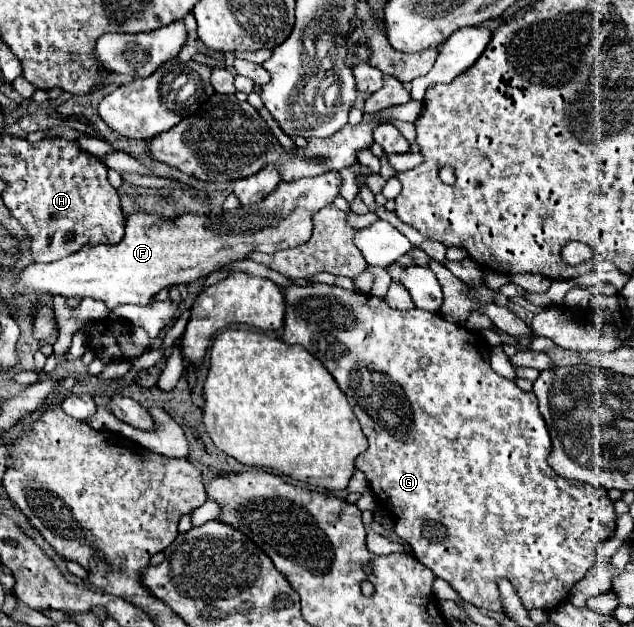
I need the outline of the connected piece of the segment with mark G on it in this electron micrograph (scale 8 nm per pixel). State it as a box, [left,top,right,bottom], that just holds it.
[283,283,617,611]

